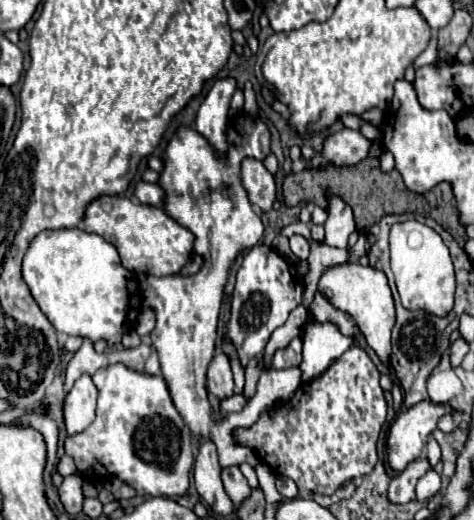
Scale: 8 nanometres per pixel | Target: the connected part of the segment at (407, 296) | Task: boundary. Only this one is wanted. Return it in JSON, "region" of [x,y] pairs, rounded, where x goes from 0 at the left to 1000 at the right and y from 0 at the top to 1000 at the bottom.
{"region":[[[882,425],[835,429],[823,444],[823,502],[835,533],[835,552],[848,587],[865,598],[899,598],[920,610],[941,610],[958,590],[962,537],[958,513],[932,456]]]}

